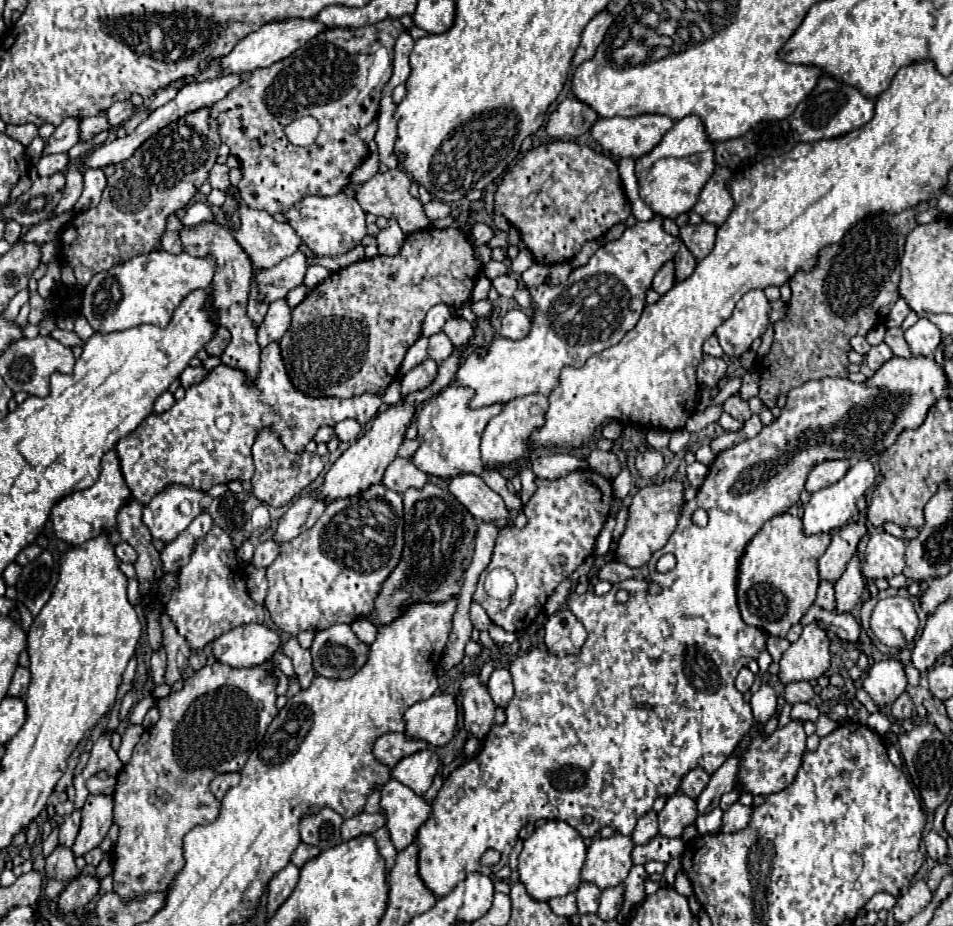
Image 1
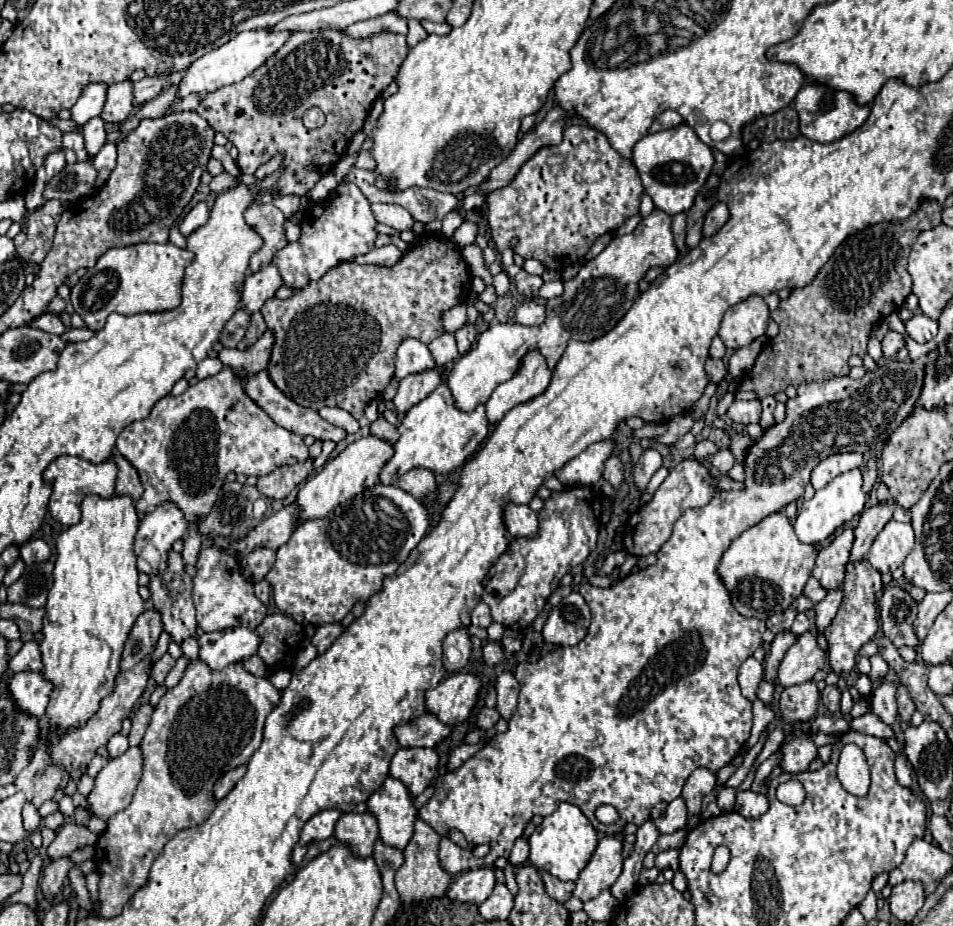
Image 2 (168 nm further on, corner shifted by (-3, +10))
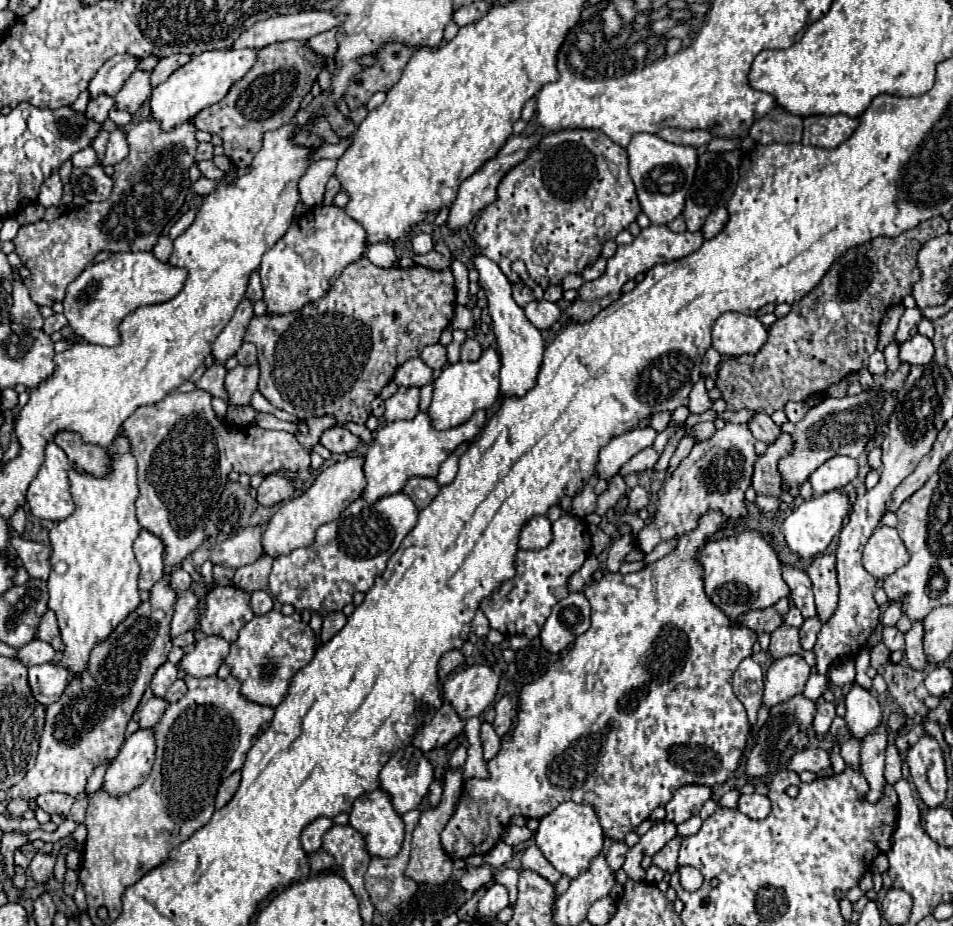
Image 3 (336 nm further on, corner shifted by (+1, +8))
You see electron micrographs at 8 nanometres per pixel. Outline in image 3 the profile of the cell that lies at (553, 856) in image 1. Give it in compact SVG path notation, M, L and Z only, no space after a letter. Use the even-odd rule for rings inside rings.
M575 802L559 804L551 814L541 818L541 824L535 832L535 842L545 854L545 858L561 874L567 874L569 878L577 878L591 866L591 860L603 850L603 840L605 834L595 814L595 808L591 804L575 804Z

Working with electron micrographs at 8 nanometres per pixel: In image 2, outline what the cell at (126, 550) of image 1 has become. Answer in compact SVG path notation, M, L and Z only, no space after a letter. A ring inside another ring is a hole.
M165 502L157 506L153 512L145 514L135 534L137 568L145 574L157 572L163 556L167 566L167 552L171 550L171 544L179 540L187 528L189 522L185 514L173 502Z

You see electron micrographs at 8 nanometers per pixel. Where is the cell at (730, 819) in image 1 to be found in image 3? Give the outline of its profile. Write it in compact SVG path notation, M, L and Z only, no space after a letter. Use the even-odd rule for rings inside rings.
M753 792L749 796L739 798L739 810L753 820L763 820L771 812L771 800L767 796L761 796L761 794Z

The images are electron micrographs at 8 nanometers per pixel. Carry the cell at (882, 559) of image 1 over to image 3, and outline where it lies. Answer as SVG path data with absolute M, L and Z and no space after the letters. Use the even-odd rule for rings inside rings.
M879 526L863 548L863 566L875 578L887 578L907 562L907 548L903 546L897 530L889 526Z

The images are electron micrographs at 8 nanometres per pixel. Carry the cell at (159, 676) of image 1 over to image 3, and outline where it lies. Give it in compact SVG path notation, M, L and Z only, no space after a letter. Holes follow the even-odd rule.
M165 662L157 672L155 672L155 676L153 676L153 680L151 680L151 690L153 690L153 694L155 696L165 696L167 694L167 688L177 680L177 666L175 664L171 664L171 662Z

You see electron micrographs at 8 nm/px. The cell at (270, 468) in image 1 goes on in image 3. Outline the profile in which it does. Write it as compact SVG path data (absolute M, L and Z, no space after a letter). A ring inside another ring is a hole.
M269 474L263 484L257 488L257 502L261 506L275 506L283 500L289 500L295 492L293 482L289 482L287 478L279 478Z

